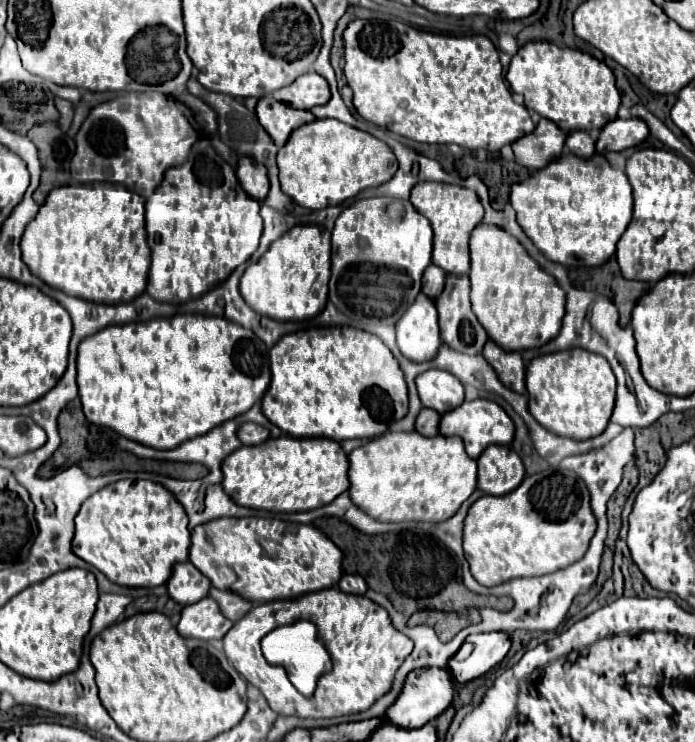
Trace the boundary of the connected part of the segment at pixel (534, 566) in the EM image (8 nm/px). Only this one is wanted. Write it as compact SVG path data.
M548 469L536 475L528 475L518 489L508 495L492 497L484 495L472 503L464 523L464 553L470 563L470 571L480 585L500 585L516 577L536 577L554 573L558 569L576 563L588 549L590 539L596 533L596 517L590 505L590 493L586 483L572 471Z

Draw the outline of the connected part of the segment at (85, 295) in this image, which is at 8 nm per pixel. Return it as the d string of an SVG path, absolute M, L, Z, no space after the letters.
M116 183L56 187L48 193L46 203L22 235L22 261L28 265L32 275L66 295L80 295L80 299L92 299L94 303L128 303L128 299L136 299L136 295L144 293L150 269L152 251L144 227L144 203L144 197Z

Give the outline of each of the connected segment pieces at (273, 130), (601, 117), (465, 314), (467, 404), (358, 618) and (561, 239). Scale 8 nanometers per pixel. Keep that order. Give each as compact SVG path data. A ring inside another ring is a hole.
M266 95L258 101L256 105L256 115L260 125L268 131L268 135L272 137L272 141L276 143L276 147L282 147L288 139L288 135L304 125L314 121L316 117L310 111L300 111L300 109L292 109L280 101L276 101L272 95Z
M530 41L512 57L506 79L512 91L524 97L528 109L554 121L560 129L602 129L618 115L620 93L614 85L614 73L606 63L578 49L558 47L550 41Z
M448 275L444 291L436 299L436 307L438 307L438 315L440 315L438 321L440 321L442 341L456 351L466 351L468 355L476 355L482 351L488 335L486 335L484 327L480 327L480 321L476 319L474 311L470 309L468 293L470 293L470 279L466 275Z
M476 399L476 401L464 401L458 409L444 415L440 421L440 433L462 437L464 445L466 445L466 453L472 459L476 459L492 443L494 445L510 445L514 439L514 423L498 403L486 401L486 399Z
M324 589L302 595L298 599L260 603L248 615L244 615L240 623L234 623L234 627L226 633L224 653L232 667L248 683L260 689L260 693L266 697L268 705L276 713L314 713L300 717L320 719L360 713L372 707L372 703L380 699L380 695L390 691L394 673L412 653L412 639L400 633L392 625L386 609L376 605L368 597L344 595L340 589ZM298 619L306 619L316 625L318 639L326 645L332 659L332 671L324 673L318 679L312 697L304 697L302 693L298 693L290 683L286 670L273 665L270 667L260 649L260 641L264 635L280 625L290 625Z
M562 153L548 167L536 171L522 183L516 183L510 191L510 203L516 211L520 227L536 243L546 259L562 263L568 267L596 267L606 263L614 251L616 243L626 231L632 217L632 187L622 169L616 169L604 155L592 155L588 159Z

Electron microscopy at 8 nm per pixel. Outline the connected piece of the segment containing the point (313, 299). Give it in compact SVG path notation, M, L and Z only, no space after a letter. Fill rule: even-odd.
M296 225L276 239L240 279L240 295L260 315L280 321L300 321L318 315L328 297L330 231L320 225Z

